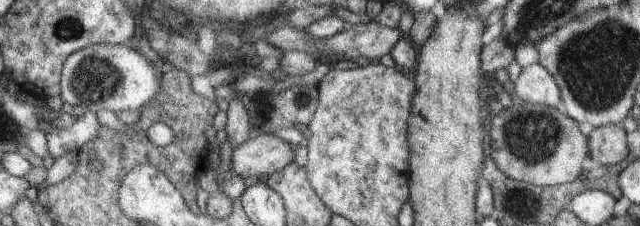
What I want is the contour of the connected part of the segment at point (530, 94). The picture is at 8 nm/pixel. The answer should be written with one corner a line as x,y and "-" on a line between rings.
540,64
523,67
514,82
514,93
524,102
561,107
561,91
553,75

